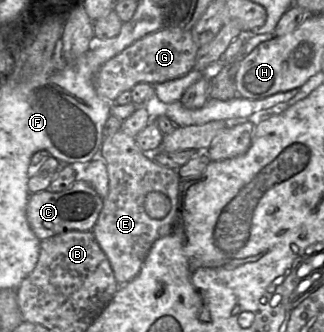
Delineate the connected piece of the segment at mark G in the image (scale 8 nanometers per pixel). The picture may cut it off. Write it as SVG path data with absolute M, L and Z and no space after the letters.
M162 28L106 61L95 75L94 88L101 98L114 102L121 93L130 91L138 83L155 85L183 77L194 68L198 50L191 30Z

